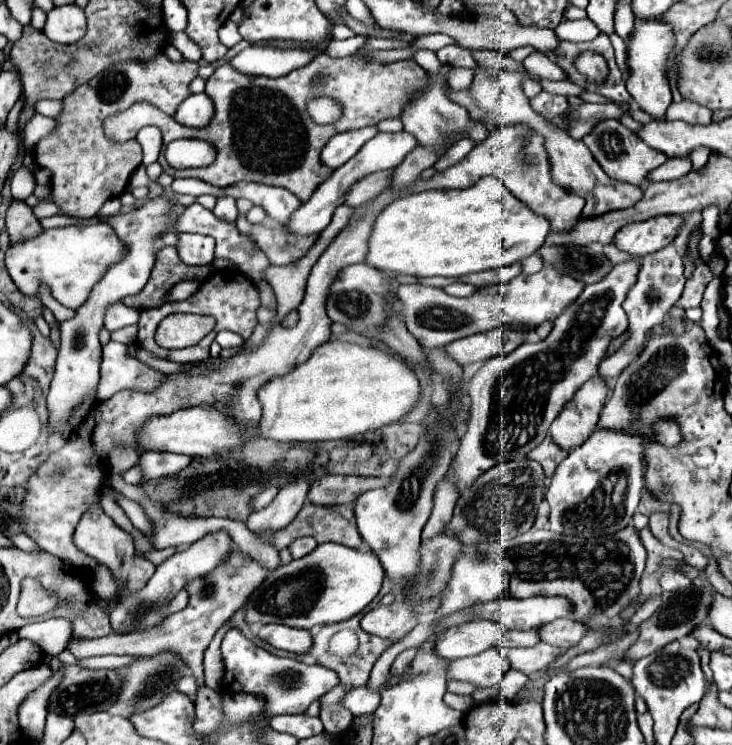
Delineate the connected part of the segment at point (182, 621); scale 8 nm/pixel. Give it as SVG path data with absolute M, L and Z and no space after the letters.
M231 550L225 558L223 564L219 564L215 570L209 574L189 580L187 592L189 592L189 604L185 610L177 612L175 616L169 616L163 620L159 628L153 628L151 632L135 632L135 634L109 634L103 638L93 638L93 640L83 640L83 644L75 644L71 652L79 658L87 656L101 656L101 654L131 654L131 656L157 656L161 652L173 652L179 656L189 670L197 676L203 678L203 652L209 646L211 638L215 632L233 616L235 610L243 606L243 600L259 588L259 584L267 578L269 570L261 566L259 560L247 556L245 552Z

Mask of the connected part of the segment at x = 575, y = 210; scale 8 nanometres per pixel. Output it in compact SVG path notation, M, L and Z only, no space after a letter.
M513 124L491 130L489 136L483 142L479 142L459 164L437 174L429 182L419 180L419 184L415 184L411 192L431 190L431 188L471 188L483 176L495 176L497 180L501 180L535 214L547 218L551 230L571 228L585 206L585 200L581 196L575 196L563 186L557 186L553 182L551 162L545 150L545 138L541 134L531 132L531 128L527 128L525 124Z

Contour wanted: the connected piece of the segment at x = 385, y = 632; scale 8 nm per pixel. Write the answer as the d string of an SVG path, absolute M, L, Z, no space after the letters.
M403 602L377 606L361 618L361 628L365 632L389 640L401 640L415 624L417 624L415 616L411 616L411 612L403 608Z

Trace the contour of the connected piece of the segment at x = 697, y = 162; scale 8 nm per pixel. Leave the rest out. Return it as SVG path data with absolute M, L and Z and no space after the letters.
M698 147L693 150L693 152L689 155L689 158L693 164L693 170L699 170L707 164L709 159L710 151L705 147Z

